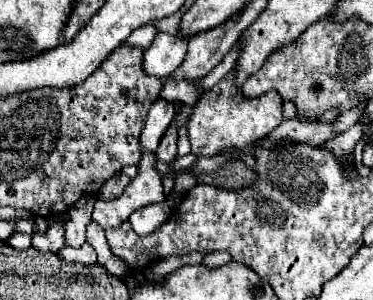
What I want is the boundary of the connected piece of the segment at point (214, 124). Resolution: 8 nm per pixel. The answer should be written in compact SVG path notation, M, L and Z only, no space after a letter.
M232 70L212 90L204 92L204 96L196 102L194 114L188 124L192 154L214 156L224 148L254 146L282 124L282 96L276 90L270 90L256 98L248 98L242 94L242 88L236 86L234 80L236 74Z

